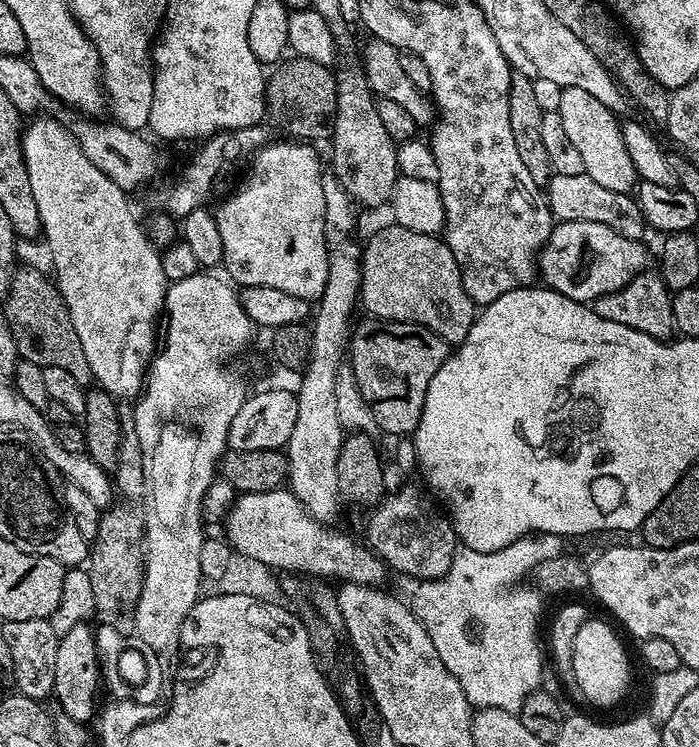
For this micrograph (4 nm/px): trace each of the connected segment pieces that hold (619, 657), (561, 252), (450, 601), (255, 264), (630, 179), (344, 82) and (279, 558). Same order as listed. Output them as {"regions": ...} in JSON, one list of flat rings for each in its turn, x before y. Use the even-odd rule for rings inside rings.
{"regions":[[[589,618,573,638,573,668,576,692,584,695,588,704,596,708,612,708,628,692,632,684,632,664,628,652,620,641,621,633,611,628,604,620]],[[562,220,553,227,538,257,538,276,547,287,580,304,595,302,602,294,618,290,638,272,649,267,648,252,638,240,631,240,602,222]],[[541,532,523,536,521,540,514,541,510,546,506,546,502,550,494,550,493,552,479,552,478,550,470,550,460,546,457,547,454,558,450,562,450,568,446,570,446,574,442,578,421,580,415,585,416,589,412,592,412,600,410,599,412,612,418,618,418,622,422,622,426,634,430,634,430,642,434,642,434,650,438,650,438,658,442,658,442,666,446,666,446,670,450,670,450,674,454,674,454,678,458,678,458,686,462,686,468,703,477,709,497,708,498,710,519,713,522,702,526,702,528,695,541,687,540,675,544,672,544,656,540,653,540,636,536,631,540,628,540,611,544,608,543,602,540,601,542,596,531,583,528,583,529,585,512,583,515,580,522,579,527,572,528,575,535,573,537,566,542,562,546,562,548,557,561,555,565,551,564,544,566,544,565,537]],[[283,139,258,149,247,165,249,168,244,181,235,185,236,196,229,195,224,198,229,200,214,208,224,255,222,268,228,271,227,279,233,285,245,288,274,286,274,290,286,290,286,294,294,294,294,298,316,302,326,290,328,277,330,244,324,241,326,205,322,190,322,178,326,172,323,167,320,168,320,156,312,149,315,147,311,143]],[[578,86,562,88,555,112,562,118,562,127,570,137,570,142,578,149,587,176,594,178,594,182,599,182,601,186,606,186,606,190,631,193,637,187,634,162,630,162,630,154,626,151,626,142,620,129,621,121,615,113,602,106,594,94,578,90]],[[359,63,348,64,341,72,335,73,336,78,336,114,330,125,330,141,332,140,332,173,347,191,353,201,364,202,368,206,384,205,391,199,393,188,399,176,397,170,396,143,386,134,386,126,382,126,382,118,378,118,376,109,377,97,368,80,364,77,363,67]],[[283,487,265,492,242,492,229,510,226,540,233,553,264,563,277,573,333,576,336,582,383,585,386,565,371,548,351,540,344,532,323,520,315,520,291,490]]]}

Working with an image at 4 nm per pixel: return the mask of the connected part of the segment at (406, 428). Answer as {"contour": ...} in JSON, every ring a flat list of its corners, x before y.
{"contour":[[364,318,351,333,350,356,351,352,350,365,357,376,358,390,375,406,372,412,377,429,389,432,392,438,411,437,422,418,430,378,438,374,438,366,450,355,449,345,428,328,417,330,411,324,395,322,385,326,375,318]]}

